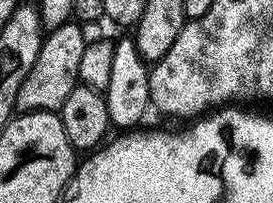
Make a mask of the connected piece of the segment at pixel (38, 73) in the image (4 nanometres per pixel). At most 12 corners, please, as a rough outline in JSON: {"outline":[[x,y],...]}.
{"outline":[[77,23],[46,36],[18,114],[60,114],[80,82]]}

